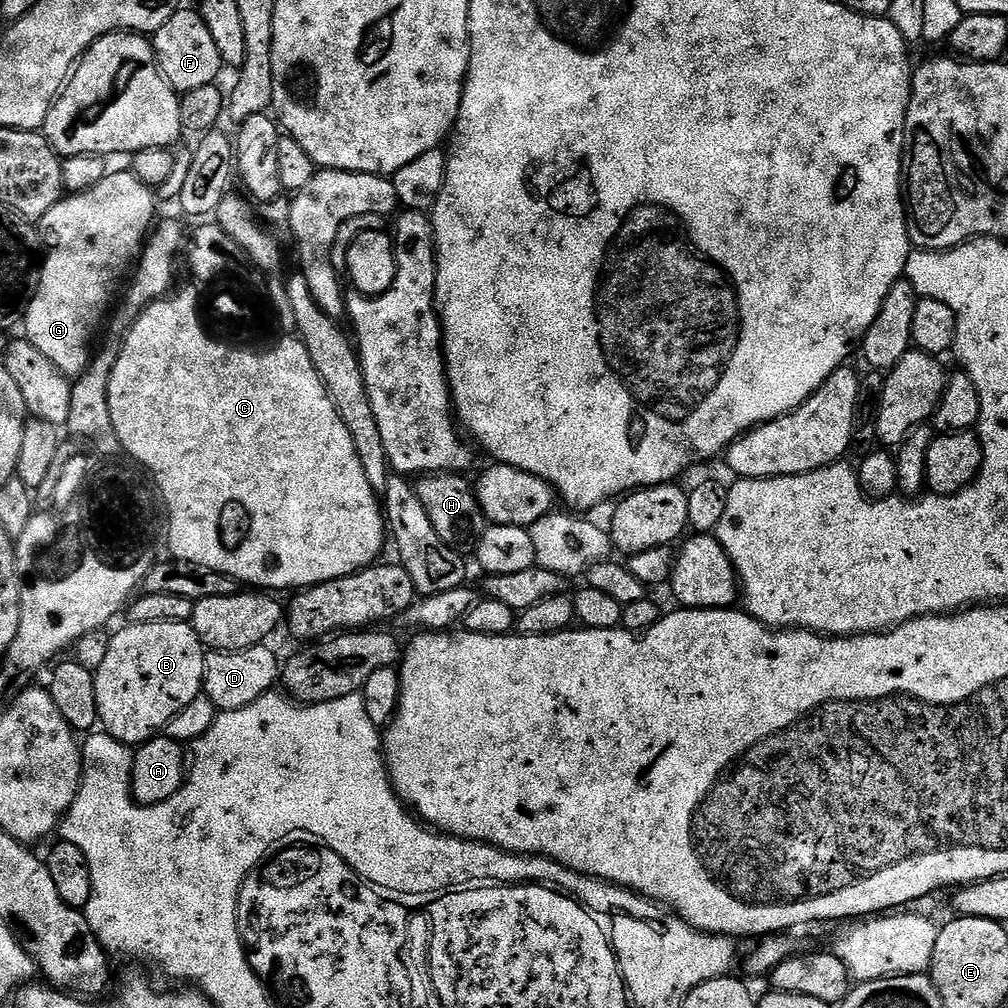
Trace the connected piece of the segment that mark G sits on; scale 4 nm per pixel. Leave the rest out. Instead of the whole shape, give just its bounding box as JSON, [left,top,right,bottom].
[22,170,158,377]

